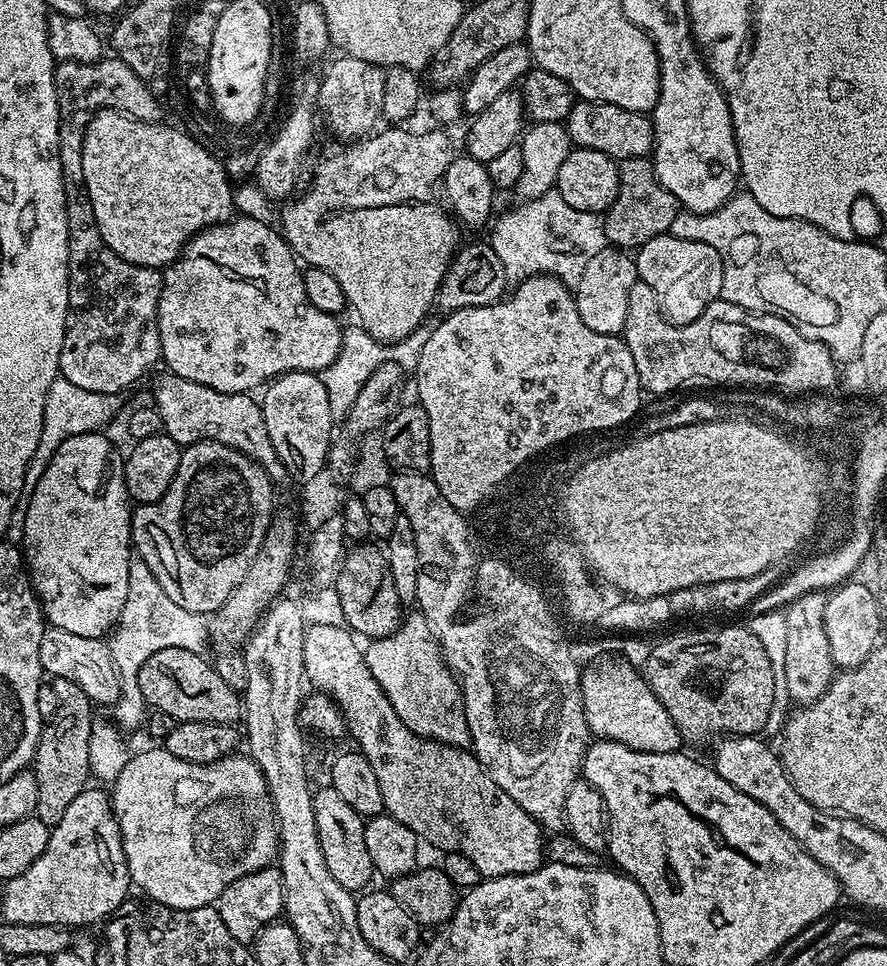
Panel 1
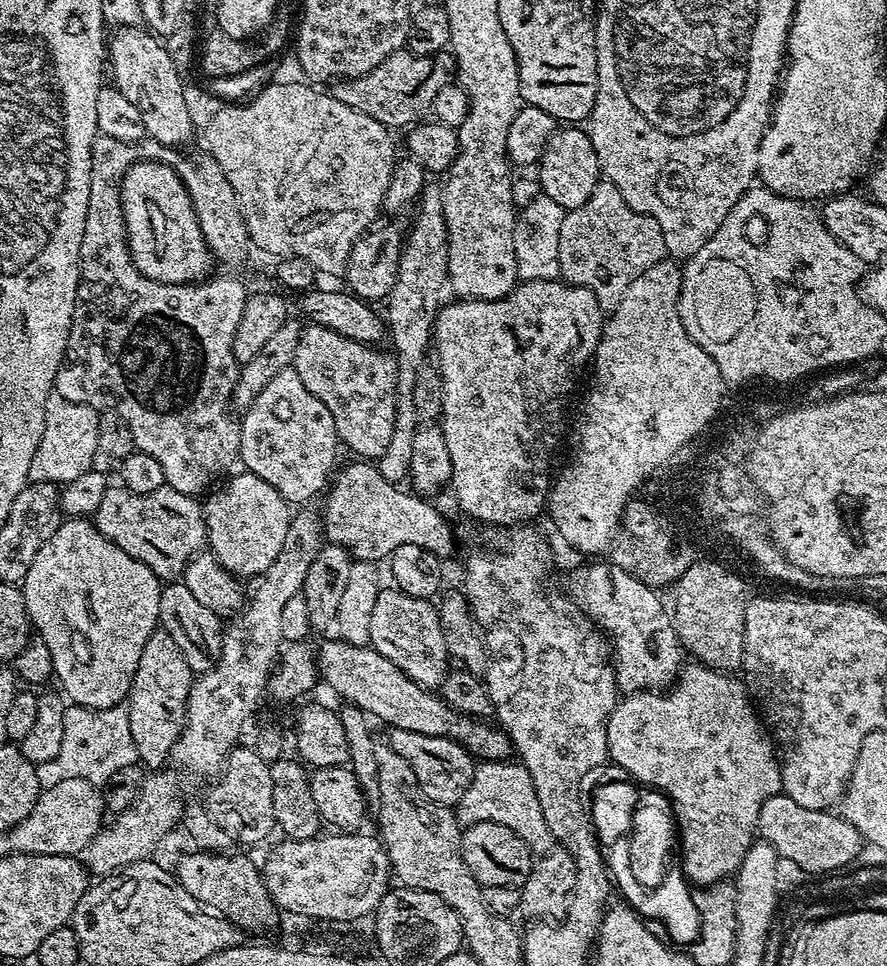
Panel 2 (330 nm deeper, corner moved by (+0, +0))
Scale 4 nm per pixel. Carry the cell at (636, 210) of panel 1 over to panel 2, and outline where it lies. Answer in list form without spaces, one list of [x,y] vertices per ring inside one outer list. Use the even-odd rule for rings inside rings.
[[[603,178],[597,182],[594,186],[594,194],[590,194],[590,198],[586,198],[586,202],[582,202],[582,206],[565,211],[562,228],[558,231],[559,279],[563,280],[565,284],[582,286],[586,290],[590,290],[594,294],[594,298],[598,298],[601,308],[605,310],[616,308],[618,302],[622,302],[622,294],[626,294],[626,290],[630,290],[632,283],[645,279],[651,273],[648,271],[660,259],[665,259],[665,256],[666,242],[660,223],[654,217],[634,210],[628,205],[626,198],[622,198],[622,194],[618,194],[618,186],[614,186],[614,182]]]

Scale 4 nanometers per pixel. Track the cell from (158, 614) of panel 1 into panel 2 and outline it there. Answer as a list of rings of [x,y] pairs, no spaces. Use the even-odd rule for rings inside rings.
[[[69,703],[64,709],[62,746],[50,762],[36,765],[41,789],[58,786],[66,778],[82,778],[91,784],[103,786],[118,770],[137,763],[134,738],[130,736],[130,718],[127,707],[84,708]]]

